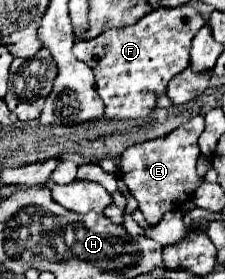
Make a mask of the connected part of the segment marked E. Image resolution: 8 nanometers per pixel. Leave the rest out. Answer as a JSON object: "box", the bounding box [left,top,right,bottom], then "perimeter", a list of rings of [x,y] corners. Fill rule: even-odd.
{"box":[118,115,204,225],"perimeter":[[[196,115],[168,135],[144,141],[140,145],[132,145],[120,155],[118,175],[126,183],[130,193],[136,197],[138,209],[150,225],[156,225],[168,209],[176,209],[186,199],[190,199],[194,189],[200,185],[202,179],[196,175],[196,159],[200,155],[198,135],[202,133],[202,129],[204,117]]]}

